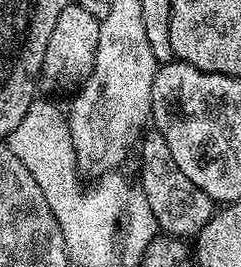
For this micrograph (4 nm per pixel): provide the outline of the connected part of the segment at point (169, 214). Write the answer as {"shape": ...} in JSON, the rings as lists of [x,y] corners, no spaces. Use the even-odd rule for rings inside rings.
{"shape":[[[154,128],[144,131],[139,142],[138,152],[141,156],[139,185],[145,194],[146,202],[149,203],[149,210],[157,219],[160,231],[164,235],[180,238],[191,238],[198,235],[200,229],[215,213],[214,201],[197,186],[193,186],[189,178],[186,178],[185,174],[178,170],[169,146],[166,145],[165,138],[161,137],[159,131]]]}

